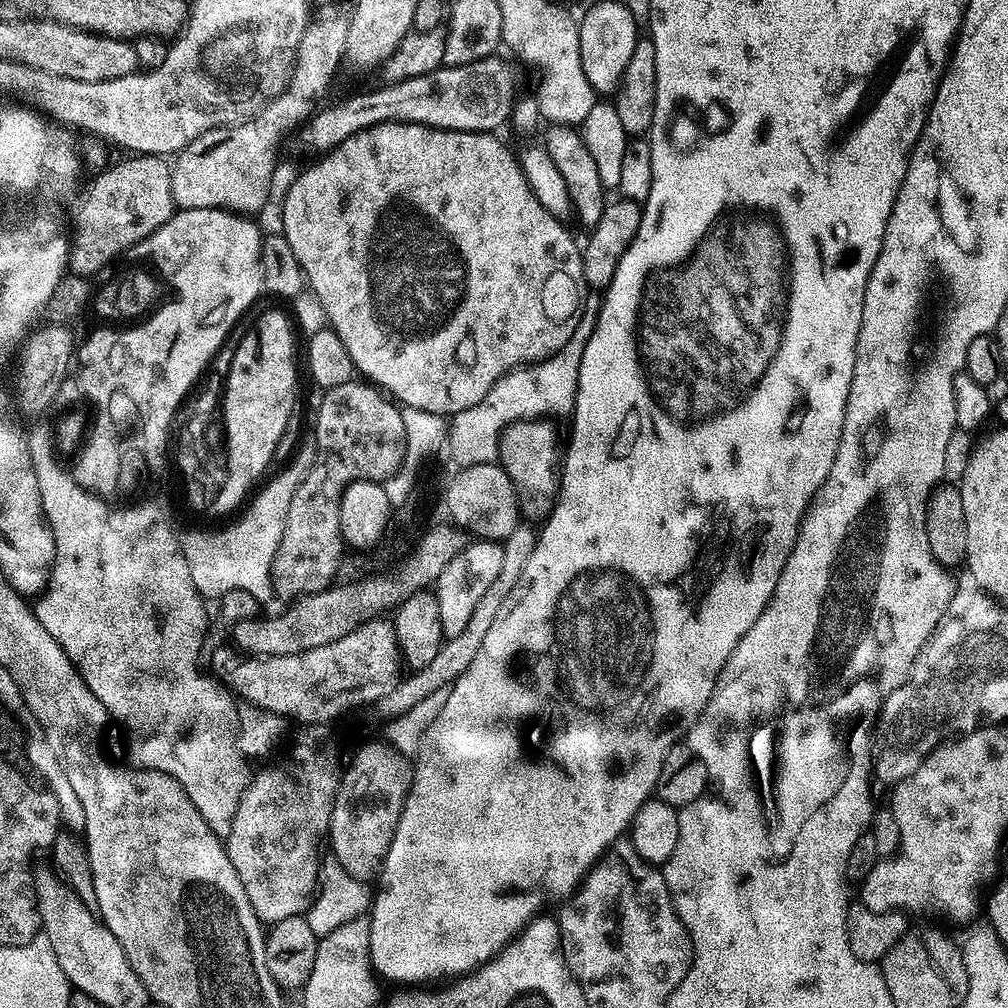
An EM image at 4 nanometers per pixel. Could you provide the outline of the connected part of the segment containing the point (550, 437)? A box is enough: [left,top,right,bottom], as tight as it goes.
[499,418,562,522]

